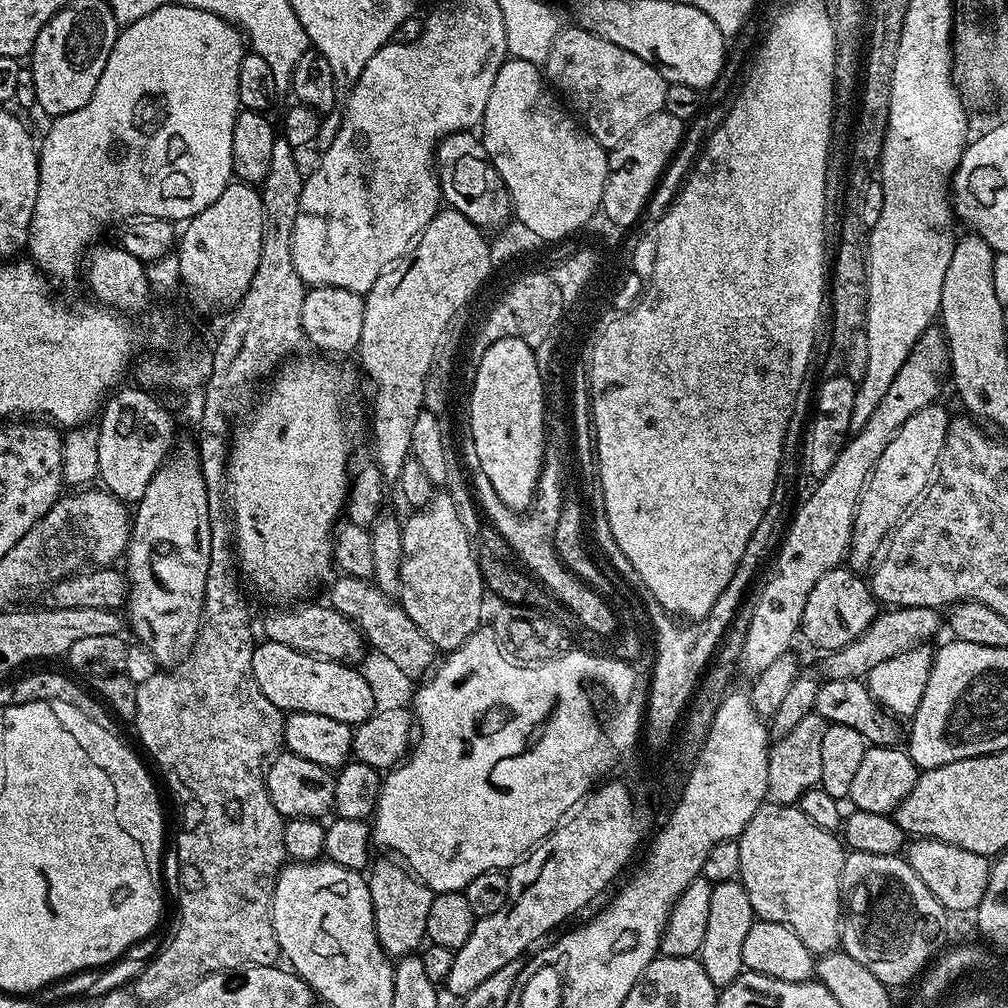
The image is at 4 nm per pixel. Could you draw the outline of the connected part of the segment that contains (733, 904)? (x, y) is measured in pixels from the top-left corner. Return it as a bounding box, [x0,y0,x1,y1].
[698,880,753,990]

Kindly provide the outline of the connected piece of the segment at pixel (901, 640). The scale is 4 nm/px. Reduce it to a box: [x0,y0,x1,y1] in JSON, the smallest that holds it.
[819,608,942,680]

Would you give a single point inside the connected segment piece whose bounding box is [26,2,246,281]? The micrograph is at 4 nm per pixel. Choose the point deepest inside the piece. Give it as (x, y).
(154, 140)

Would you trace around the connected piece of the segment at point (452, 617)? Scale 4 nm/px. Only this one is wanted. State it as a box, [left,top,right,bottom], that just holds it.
[398,494,486,654]

